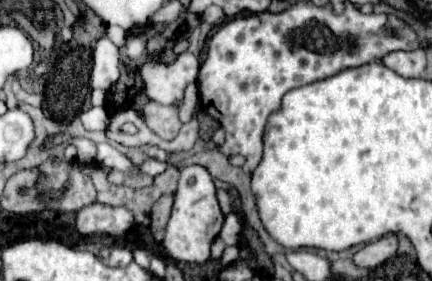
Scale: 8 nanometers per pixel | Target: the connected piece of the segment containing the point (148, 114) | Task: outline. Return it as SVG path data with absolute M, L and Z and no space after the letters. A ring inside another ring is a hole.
M148 102L144 108L144 118L150 128L174 128L174 136L180 132L182 126L182 122L178 120L178 106Z

